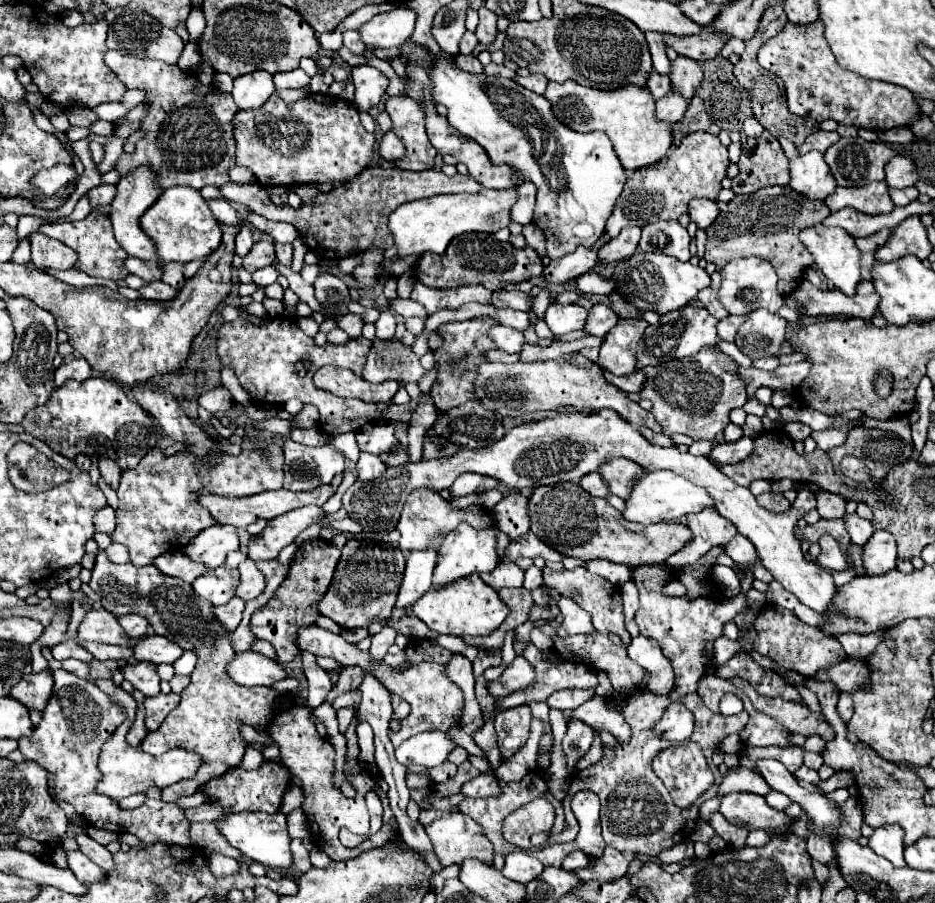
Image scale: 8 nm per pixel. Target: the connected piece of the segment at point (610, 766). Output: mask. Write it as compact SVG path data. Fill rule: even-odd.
M637 691L627 699L623 717L625 717L627 725L631 727L631 739L625 743L619 741L615 747L603 747L603 757L599 763L583 769L571 777L569 793L563 801L567 829L565 829L565 835L559 837L559 841L573 841L577 837L579 824L571 811L571 797L581 789L589 789L599 795L602 836L605 843L609 847L615 847L617 851L633 851L633 853L655 857L659 851L669 849L675 843L683 841L687 829L689 829L689 835L693 833L701 803L711 799L709 791L705 795L701 795L701 799L697 799L693 803L693 807L679 809L673 805L667 789L663 787L663 783L655 777L655 773L651 769L651 761L655 759L655 755L659 751L663 751L665 747L669 747L669 741L653 735L655 717L661 717L667 705L669 705L669 699L657 697L647 691Z

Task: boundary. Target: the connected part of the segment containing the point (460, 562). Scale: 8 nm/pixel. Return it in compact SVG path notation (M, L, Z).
M461 523L455 531L451 531L443 545L441 545L441 551L437 553L437 567L433 569L433 583L431 583L431 589L441 589L441 587L447 587L459 579L465 579L469 577L471 573L487 573L487 571L493 571L493 567L497 565L497 541L495 541L495 535L497 535L497 529L491 527L491 529L485 529L485 531L477 531L473 529L471 525L467 523Z

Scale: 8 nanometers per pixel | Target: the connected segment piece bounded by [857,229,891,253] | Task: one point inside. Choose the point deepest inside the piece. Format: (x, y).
(870, 244)

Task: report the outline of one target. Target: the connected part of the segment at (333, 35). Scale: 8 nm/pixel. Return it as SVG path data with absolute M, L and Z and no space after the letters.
M334 30L332 32L325 32L318 37L319 44L322 48L338 51L343 45L342 33Z

